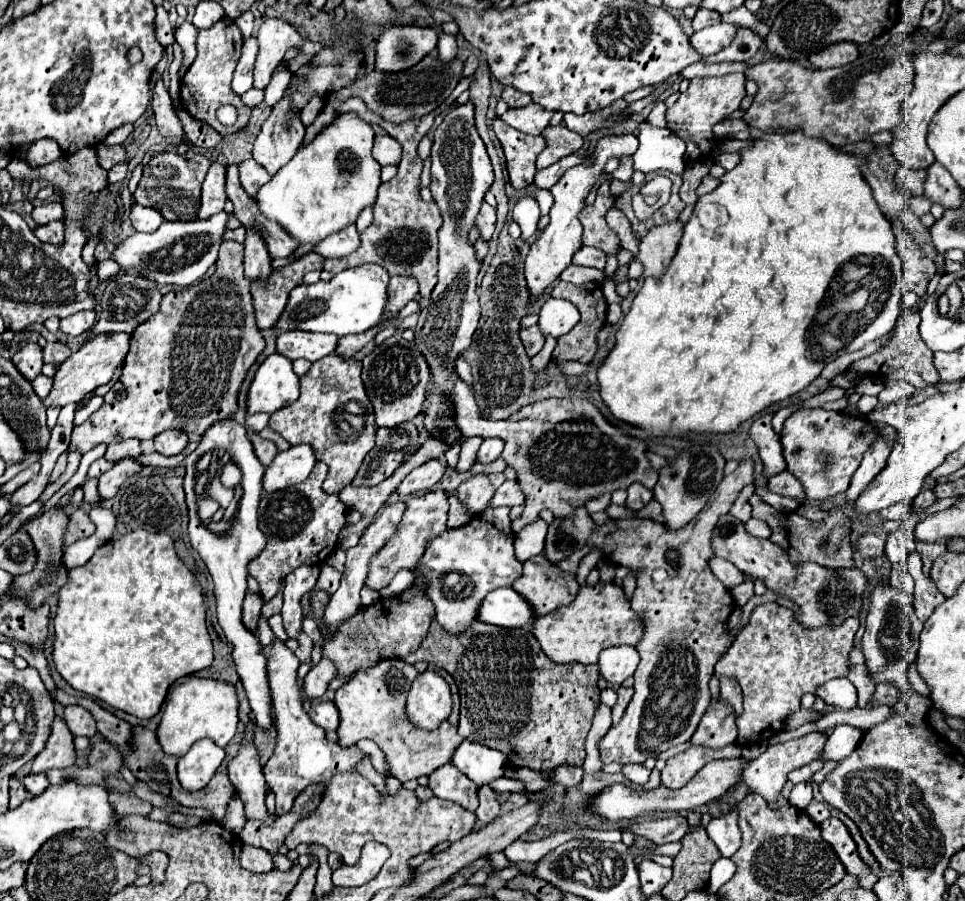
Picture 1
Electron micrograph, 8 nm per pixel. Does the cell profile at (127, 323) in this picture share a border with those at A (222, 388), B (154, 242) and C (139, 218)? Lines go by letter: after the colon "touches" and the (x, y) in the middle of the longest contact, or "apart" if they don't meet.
A: touches (150, 317)
B: touches (142, 276)
C: apart

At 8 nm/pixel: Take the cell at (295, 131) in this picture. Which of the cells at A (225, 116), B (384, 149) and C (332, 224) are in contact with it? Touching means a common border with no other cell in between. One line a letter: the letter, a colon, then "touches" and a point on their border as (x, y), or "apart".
A: apart
B: apart
C: touches (287, 162)

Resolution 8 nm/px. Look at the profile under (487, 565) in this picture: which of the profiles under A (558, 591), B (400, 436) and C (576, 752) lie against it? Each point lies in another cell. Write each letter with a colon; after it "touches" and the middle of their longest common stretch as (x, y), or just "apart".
A: touches (519, 576)
B: apart
C: touches (453, 632)

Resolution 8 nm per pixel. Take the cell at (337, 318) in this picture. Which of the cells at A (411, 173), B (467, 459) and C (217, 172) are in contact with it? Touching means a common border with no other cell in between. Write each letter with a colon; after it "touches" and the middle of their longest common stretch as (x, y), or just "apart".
A: touches (366, 263)
B: apart
C: apart

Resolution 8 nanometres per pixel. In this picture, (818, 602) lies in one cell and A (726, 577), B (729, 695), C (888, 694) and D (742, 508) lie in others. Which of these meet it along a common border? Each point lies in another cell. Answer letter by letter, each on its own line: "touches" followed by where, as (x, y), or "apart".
A: touches (731, 563)
B: apart
C: apart
D: touches (736, 517)

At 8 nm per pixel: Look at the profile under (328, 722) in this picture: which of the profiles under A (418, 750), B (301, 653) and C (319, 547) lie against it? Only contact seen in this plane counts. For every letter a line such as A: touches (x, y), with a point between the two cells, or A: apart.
A: touches (338, 714)
B: apart
C: apart

